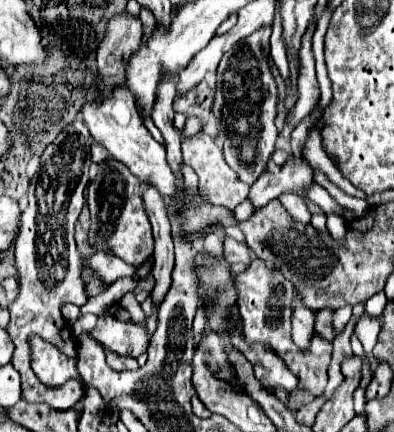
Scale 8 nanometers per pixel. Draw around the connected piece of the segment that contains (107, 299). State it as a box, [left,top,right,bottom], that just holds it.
[80,277,132,315]

